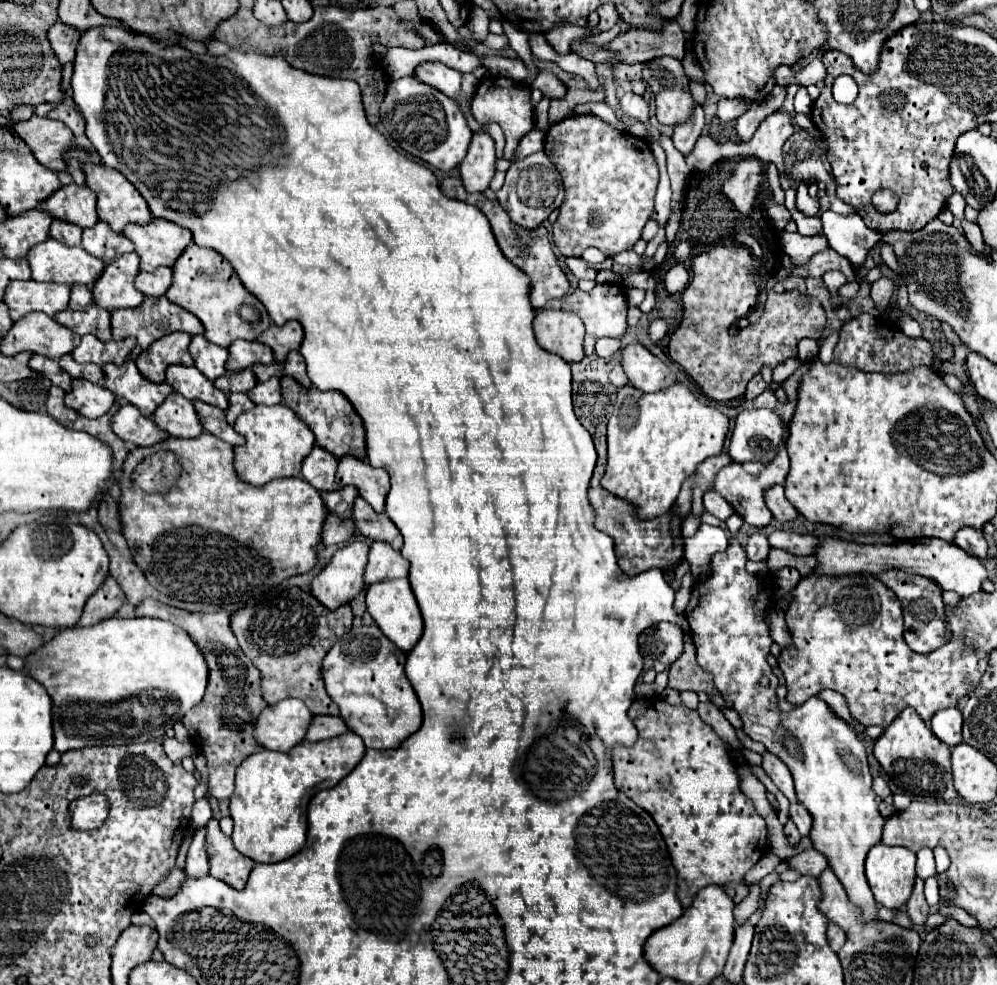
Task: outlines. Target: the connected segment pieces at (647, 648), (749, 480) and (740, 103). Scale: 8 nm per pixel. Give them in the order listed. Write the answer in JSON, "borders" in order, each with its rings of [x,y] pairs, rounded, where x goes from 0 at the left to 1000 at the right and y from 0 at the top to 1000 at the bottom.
{"borders":[[[[661,631],[641,644],[641,658],[645,666],[675,674],[685,662],[685,642],[675,631]]],[[[787,451],[781,453],[781,461],[777,463],[777,467],[769,473],[761,471],[761,469],[747,469],[747,471],[739,471],[739,469],[733,469],[731,473],[723,475],[721,481],[717,483],[715,487],[715,497],[721,499],[735,516],[737,520],[747,528],[751,530],[753,534],[759,534],[759,536],[765,536],[773,530],[773,520],[771,516],[767,514],[765,510],[765,497],[769,493],[775,493],[775,491],[787,491],[787,485],[791,481],[792,467],[789,463],[789,457],[787,457]]],[[[723,102],[721,104],[721,112],[719,112],[719,118],[725,122],[725,124],[731,124],[731,122],[739,122],[743,116],[747,116],[751,112],[751,102]]]]}

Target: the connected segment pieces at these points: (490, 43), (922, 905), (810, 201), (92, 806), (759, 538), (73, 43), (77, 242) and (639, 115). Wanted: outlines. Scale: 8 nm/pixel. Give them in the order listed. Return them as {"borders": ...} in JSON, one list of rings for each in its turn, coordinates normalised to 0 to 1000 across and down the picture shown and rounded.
{"borders":[[[[488,35],[488,39],[484,41],[484,47],[486,49],[492,49],[492,51],[505,51],[509,47],[509,39],[507,37],[498,37],[498,35]]],[[[924,891],[918,893],[918,902],[916,902],[912,916],[908,918],[908,924],[918,940],[924,940],[928,936],[928,932],[932,928],[932,920],[930,920],[928,910],[926,910],[926,893]]],[[[803,185],[799,187],[799,211],[807,217],[807,219],[817,219],[821,213],[821,203],[813,201],[809,197],[809,187]]],[[[91,806],[87,810],[77,810],[69,818],[71,837],[75,843],[93,843],[99,841],[109,826],[109,814],[105,806]]],[[[759,538],[757,542],[751,544],[751,550],[749,550],[747,558],[749,558],[751,569],[761,571],[761,569],[767,569],[767,566],[769,566],[773,554],[771,554],[771,550],[769,550],[769,544],[767,544],[763,538]]],[[[55,22],[49,30],[49,43],[59,59],[61,65],[67,65],[67,63],[73,63],[75,59],[75,51],[77,51],[77,45],[79,45],[79,30],[71,30],[71,26],[63,24],[63,22]]],[[[53,221],[51,227],[51,242],[67,248],[67,250],[81,250],[81,231],[75,227],[69,227],[61,221]]],[[[627,93],[625,99],[621,102],[621,106],[623,106],[623,112],[627,114],[629,120],[641,122],[645,126],[651,124],[651,106],[643,97],[639,97],[635,93]]]]}

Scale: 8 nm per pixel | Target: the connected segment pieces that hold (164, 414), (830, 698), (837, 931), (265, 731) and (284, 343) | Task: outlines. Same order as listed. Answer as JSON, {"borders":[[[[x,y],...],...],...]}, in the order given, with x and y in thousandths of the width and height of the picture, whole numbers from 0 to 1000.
{"borders":[[[[174,398],[153,420],[153,426],[159,435],[168,437],[172,443],[180,445],[196,445],[204,441],[204,432],[200,422],[196,420],[194,408]]],[[[823,701],[821,709],[827,711],[834,717],[834,721],[838,725],[842,725],[842,729],[846,729],[848,733],[854,733],[854,725],[850,721],[850,713],[848,713],[848,709],[842,703],[838,703],[838,701]]],[[[831,936],[829,954],[831,954],[831,960],[834,960],[838,966],[844,964],[844,960],[848,958],[848,952],[850,952],[850,948],[846,946],[846,942],[844,942],[844,940],[838,940],[838,936]]],[[[288,709],[276,717],[268,717],[258,731],[256,749],[268,761],[290,763],[300,755],[312,735],[314,725],[300,709]]],[[[292,325],[286,331],[270,331],[264,339],[260,339],[258,345],[274,355],[278,368],[284,368],[292,355],[298,355],[302,351],[304,333],[300,327]]]]}

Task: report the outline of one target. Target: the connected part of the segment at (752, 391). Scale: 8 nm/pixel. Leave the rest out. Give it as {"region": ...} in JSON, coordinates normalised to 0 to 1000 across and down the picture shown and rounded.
{"region":[[[759,380],[753,388],[751,388],[751,392],[749,392],[749,396],[747,396],[747,404],[749,406],[755,406],[755,404],[759,404],[765,396],[769,394],[769,390],[767,390],[767,386]]]}

